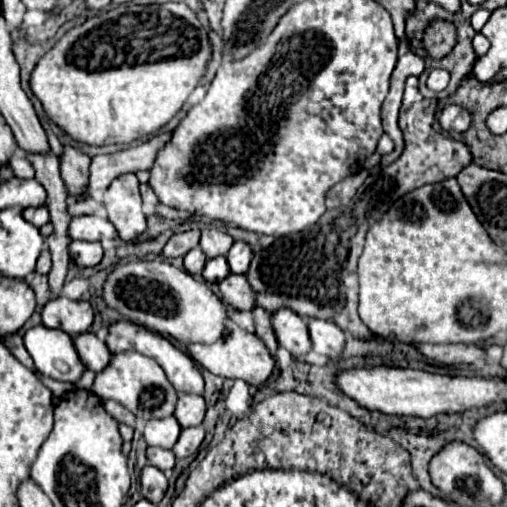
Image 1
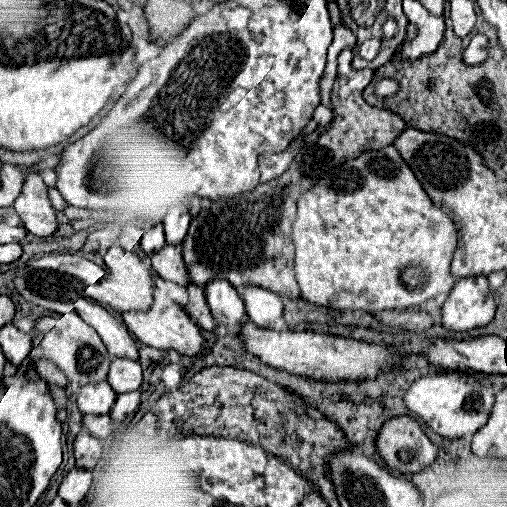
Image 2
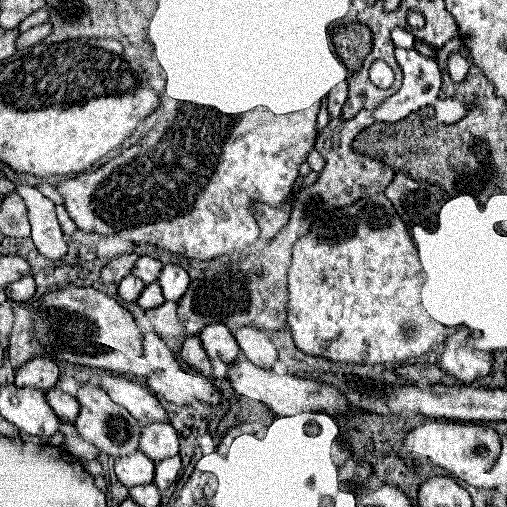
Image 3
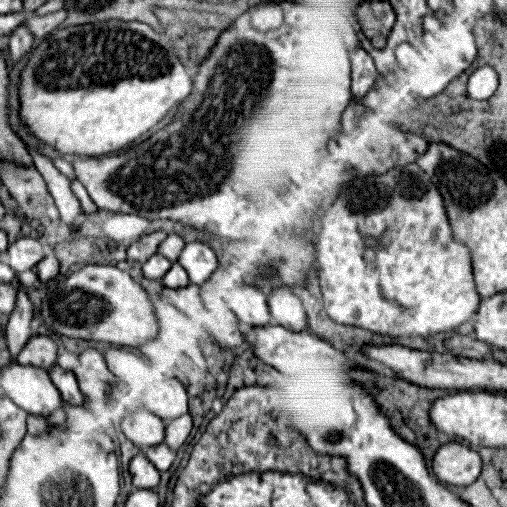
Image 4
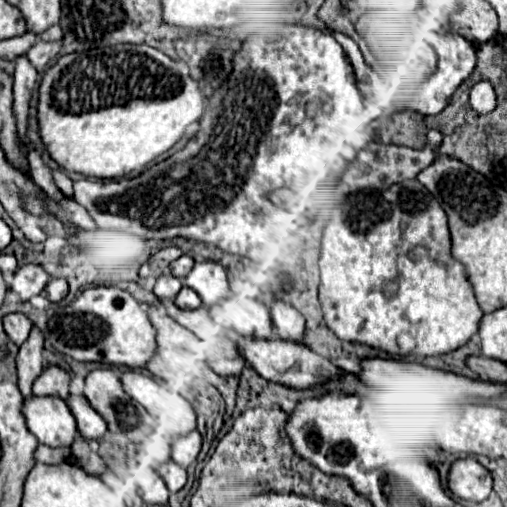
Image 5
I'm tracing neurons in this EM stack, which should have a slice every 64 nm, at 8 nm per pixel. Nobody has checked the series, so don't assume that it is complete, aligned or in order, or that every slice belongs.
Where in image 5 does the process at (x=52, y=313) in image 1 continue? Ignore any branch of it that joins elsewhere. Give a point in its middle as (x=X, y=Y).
(x=55, y=382)

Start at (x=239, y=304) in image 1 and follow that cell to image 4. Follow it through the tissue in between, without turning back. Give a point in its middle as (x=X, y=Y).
(x=189, y=303)

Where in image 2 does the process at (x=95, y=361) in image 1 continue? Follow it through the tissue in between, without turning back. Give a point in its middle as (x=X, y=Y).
(x=18, y=347)

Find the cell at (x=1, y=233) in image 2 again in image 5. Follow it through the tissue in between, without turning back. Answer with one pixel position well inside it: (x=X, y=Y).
(x=28, y=282)

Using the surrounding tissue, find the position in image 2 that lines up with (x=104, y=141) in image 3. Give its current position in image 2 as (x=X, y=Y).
(x=94, y=106)

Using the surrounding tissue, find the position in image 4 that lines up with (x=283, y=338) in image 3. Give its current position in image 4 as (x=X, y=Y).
(x=319, y=309)

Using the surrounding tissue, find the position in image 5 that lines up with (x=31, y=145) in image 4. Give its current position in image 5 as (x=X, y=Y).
(x=38, y=170)

